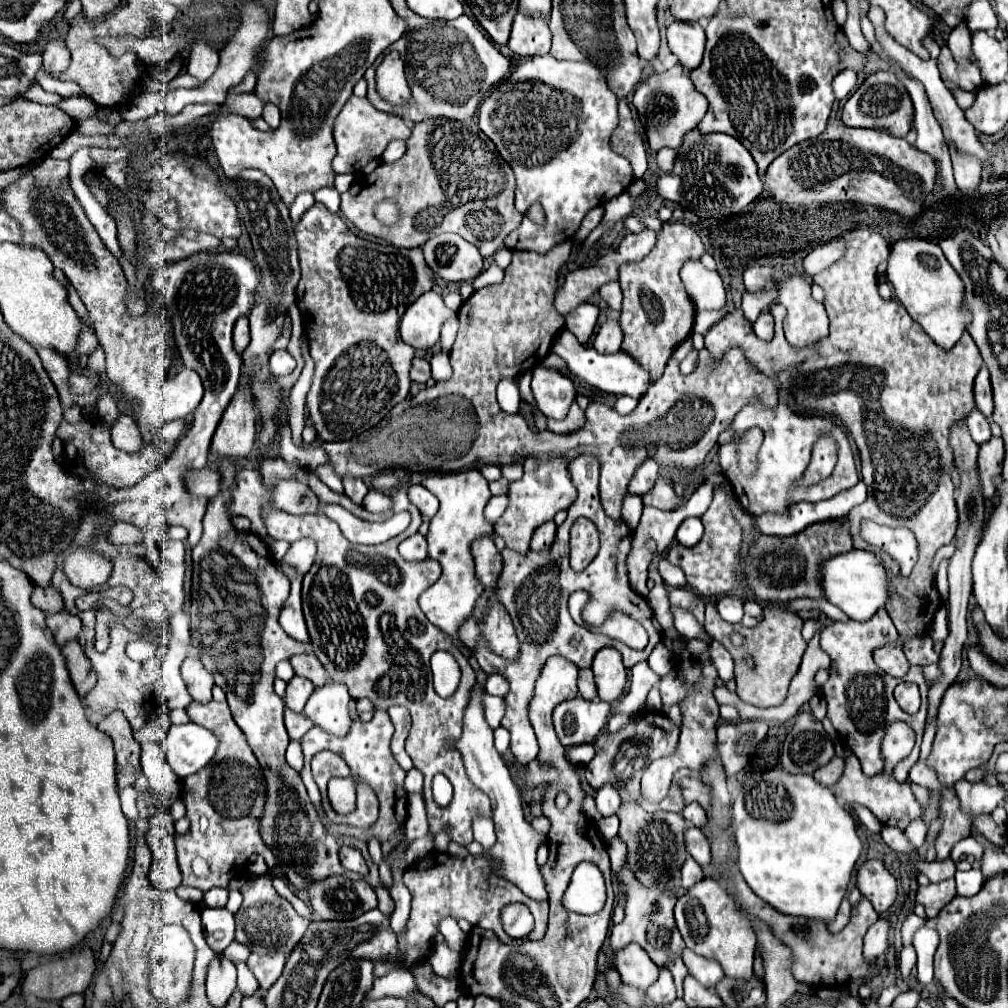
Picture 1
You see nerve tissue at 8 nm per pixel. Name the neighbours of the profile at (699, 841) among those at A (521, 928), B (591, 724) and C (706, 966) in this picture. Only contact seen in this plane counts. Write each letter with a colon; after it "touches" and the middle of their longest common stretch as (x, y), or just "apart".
A: apart
B: apart
C: apart

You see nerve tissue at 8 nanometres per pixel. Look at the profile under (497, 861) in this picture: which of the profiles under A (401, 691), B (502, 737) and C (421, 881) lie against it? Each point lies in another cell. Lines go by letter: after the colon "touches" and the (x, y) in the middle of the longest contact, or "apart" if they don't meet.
A: touches (471, 780)
B: touches (495, 747)
C: touches (506, 879)

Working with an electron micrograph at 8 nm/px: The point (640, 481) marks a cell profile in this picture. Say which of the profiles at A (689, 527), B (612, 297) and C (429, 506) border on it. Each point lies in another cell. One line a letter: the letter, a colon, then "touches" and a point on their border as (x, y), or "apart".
A: apart
B: apart
C: apart

